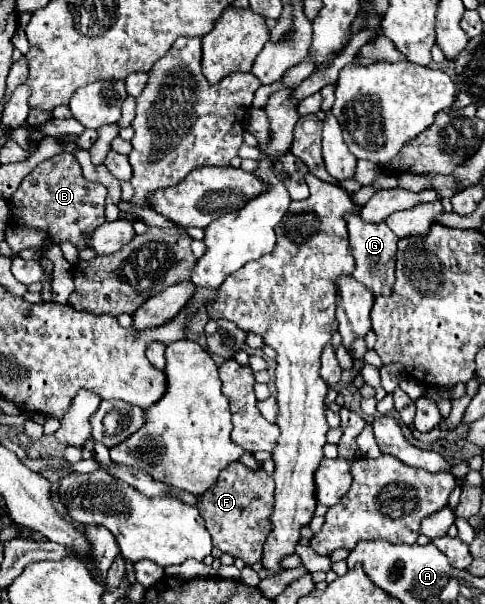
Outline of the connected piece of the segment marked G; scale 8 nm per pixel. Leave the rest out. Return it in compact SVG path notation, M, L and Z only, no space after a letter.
M358 207L356 213L346 215L348 223L348 233L350 233L350 249L356 259L356 269L354 269L354 279L358 279L362 285L366 285L374 297L378 295L390 295L392 285L394 285L394 265L396 265L396 243L398 237L390 231L386 223L366 223L360 219Z

